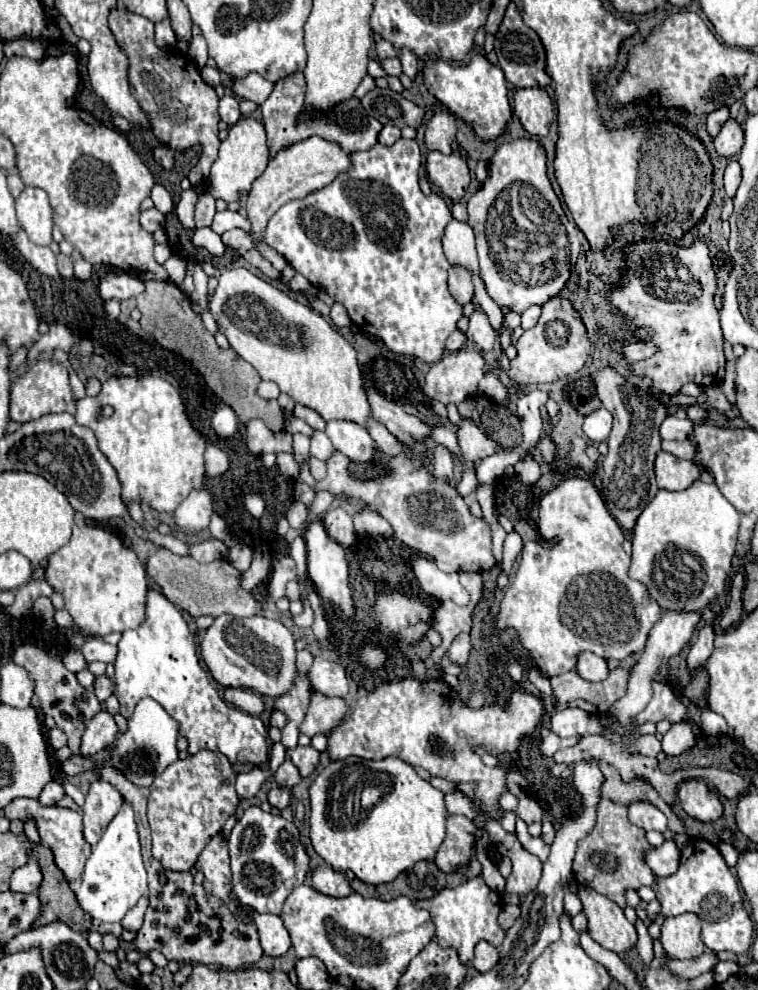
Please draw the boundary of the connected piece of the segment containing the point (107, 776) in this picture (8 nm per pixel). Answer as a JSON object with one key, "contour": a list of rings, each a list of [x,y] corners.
{"contour":[[[104,767],[102,771],[98,769],[96,773],[104,781],[110,781],[136,811],[136,825],[138,825],[140,843],[142,843],[142,857],[144,857],[144,865],[148,871],[150,905],[144,915],[144,925],[136,933],[132,945],[142,953],[156,949],[168,961],[180,961],[180,963],[194,963],[194,965],[204,963],[204,965],[218,965],[226,969],[242,969],[242,967],[256,963],[262,957],[262,947],[258,941],[256,927],[230,915],[228,909],[222,907],[218,899],[208,897],[202,885],[192,883],[190,873],[168,871],[152,857],[152,851],[150,851],[152,837],[150,837],[148,819],[146,819],[148,789],[136,787],[120,771],[112,767]]]}

